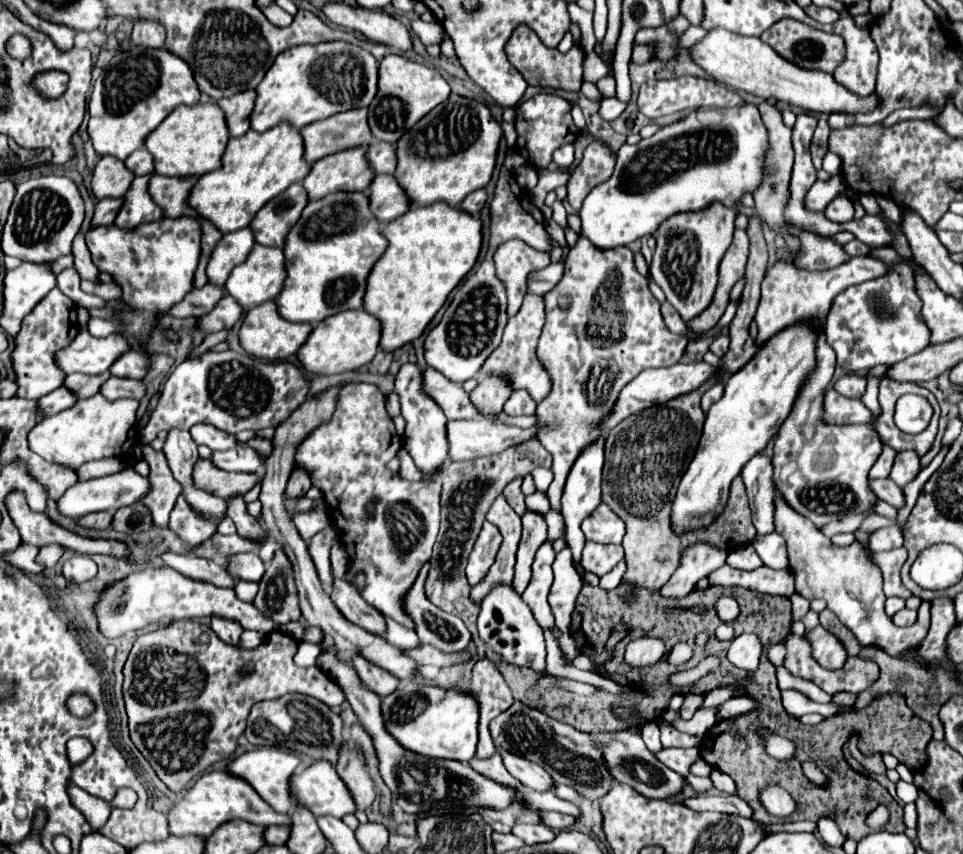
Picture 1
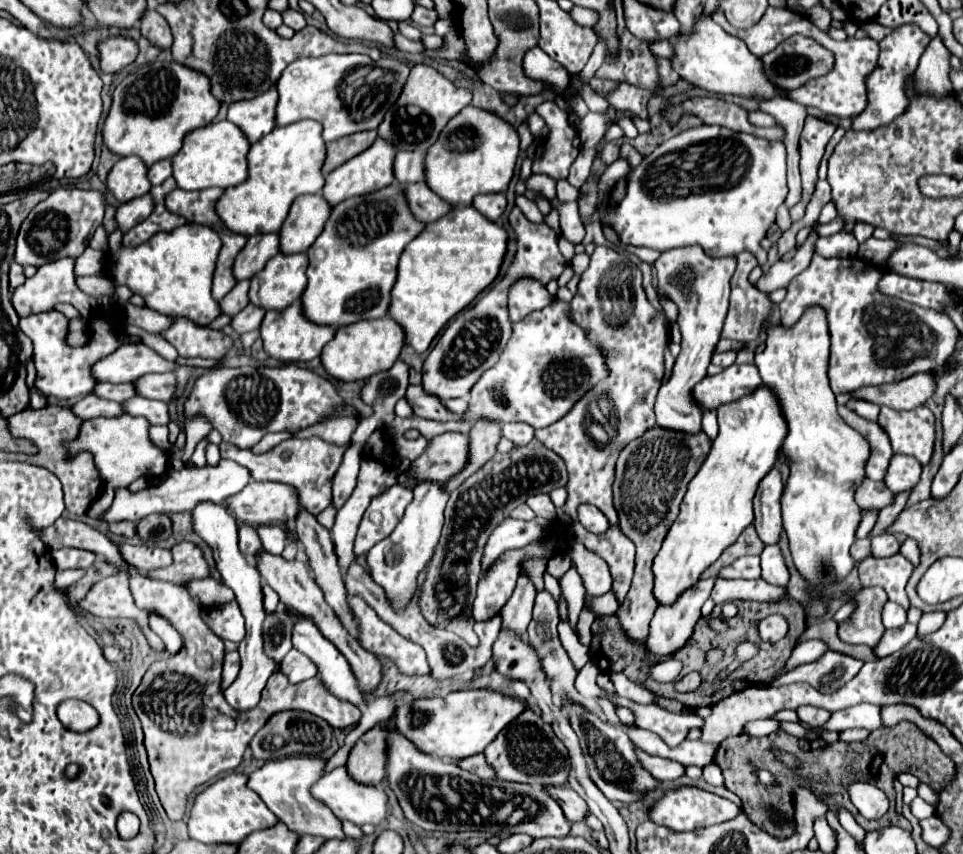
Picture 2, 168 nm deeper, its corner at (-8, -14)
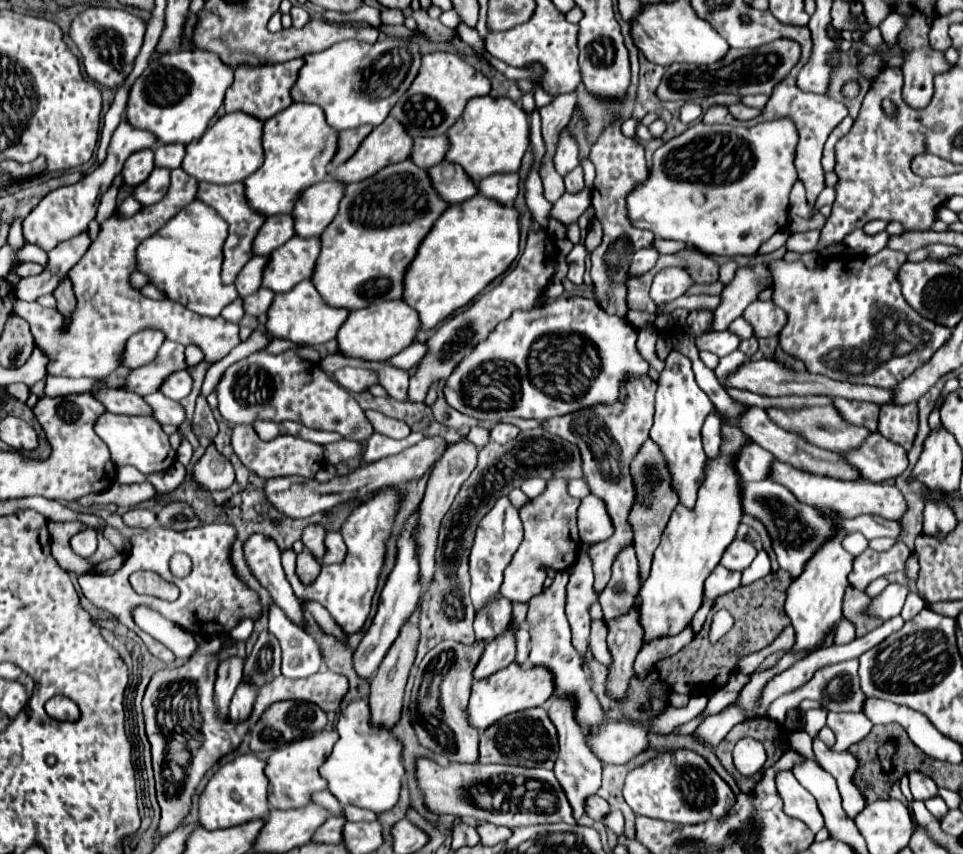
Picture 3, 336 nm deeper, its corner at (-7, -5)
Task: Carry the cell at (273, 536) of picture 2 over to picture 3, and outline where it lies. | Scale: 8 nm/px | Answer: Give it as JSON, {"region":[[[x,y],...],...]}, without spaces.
{"region":[[[389,487],[389,489],[381,489],[369,501],[361,503],[341,527],[341,535],[343,535],[343,541],[347,545],[347,559],[341,565],[325,565],[325,569],[321,569],[321,575],[317,577],[317,581],[309,587],[301,585],[297,575],[295,575],[296,553],[292,549],[281,552],[282,567],[295,595],[301,601],[303,599],[319,601],[323,607],[327,607],[331,617],[347,633],[361,631],[367,617],[369,617],[371,599],[373,599],[373,593],[377,589],[379,571],[383,567],[385,539],[389,537],[391,523],[393,523],[393,517],[397,513],[397,503],[399,503],[401,495],[403,495],[401,491],[395,491]]]}

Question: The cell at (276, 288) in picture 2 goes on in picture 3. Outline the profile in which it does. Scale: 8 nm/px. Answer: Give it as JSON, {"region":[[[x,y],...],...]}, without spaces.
{"region":[[[291,237],[285,245],[269,255],[261,287],[271,289],[273,293],[285,293],[293,289],[297,283],[313,275],[313,265],[319,257],[319,251],[321,245],[317,237]]]}

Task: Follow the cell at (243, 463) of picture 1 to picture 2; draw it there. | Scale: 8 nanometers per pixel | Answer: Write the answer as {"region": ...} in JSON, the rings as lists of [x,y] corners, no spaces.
{"region":[[[220,460],[216,466],[204,466],[204,468],[184,466],[182,470],[170,472],[166,476],[166,480],[162,480],[160,484],[150,486],[150,488],[140,490],[140,492],[132,494],[128,488],[118,488],[116,496],[114,496],[114,504],[104,514],[104,520],[106,522],[120,522],[120,520],[138,522],[138,520],[142,520],[142,518],[146,518],[148,514],[154,514],[154,512],[160,512],[160,514],[186,512],[186,510],[190,512],[200,502],[226,504],[226,500],[230,496],[234,496],[236,492],[240,492],[248,482],[250,482],[248,470],[244,470],[244,466],[240,466],[232,460]]]}

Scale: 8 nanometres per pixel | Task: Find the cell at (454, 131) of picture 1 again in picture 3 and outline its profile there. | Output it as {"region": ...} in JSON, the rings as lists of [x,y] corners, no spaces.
{"region":[[[473,97],[459,121],[447,131],[449,151],[445,161],[463,167],[473,183],[495,173],[515,173],[521,165],[521,157],[529,147],[529,117],[509,97]]]}

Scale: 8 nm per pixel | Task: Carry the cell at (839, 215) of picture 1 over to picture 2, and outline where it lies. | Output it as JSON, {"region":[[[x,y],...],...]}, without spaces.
{"region":[[[832,234],[826,238],[818,238],[814,244],[814,254],[824,258],[852,258],[858,252],[858,240],[854,234]]]}

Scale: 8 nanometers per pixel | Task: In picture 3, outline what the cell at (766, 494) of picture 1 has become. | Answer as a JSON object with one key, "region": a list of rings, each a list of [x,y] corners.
{"region":[[[753,443],[741,449],[735,467],[741,473],[741,479],[751,483],[751,481],[767,479],[767,473],[771,473],[771,461],[775,461],[775,457],[767,453],[763,447]]]}

